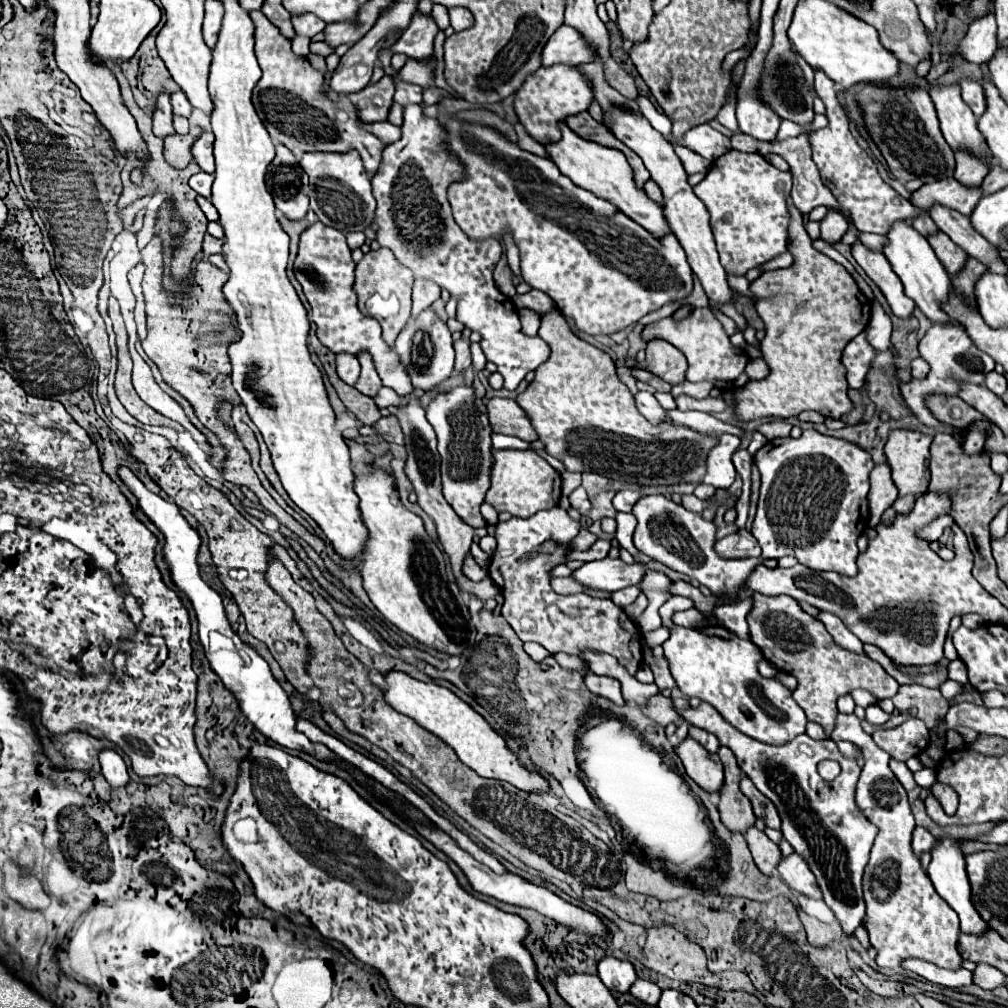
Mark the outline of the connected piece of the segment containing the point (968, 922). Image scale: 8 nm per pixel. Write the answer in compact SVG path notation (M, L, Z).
M939 837L937 843L931 849L931 863L927 867L927 873L935 885L935 891L949 903L949 907L959 915L961 921L961 931L965 933L985 933L989 929L989 925L979 917L979 913L975 911L973 903L971 903L971 887L969 887L969 879L965 873L965 855L961 851L961 843L963 839L953 839L953 837Z

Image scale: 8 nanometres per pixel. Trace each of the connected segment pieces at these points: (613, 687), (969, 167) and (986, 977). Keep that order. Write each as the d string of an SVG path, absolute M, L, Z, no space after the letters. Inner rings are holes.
M589 673L587 679L585 679L585 685L587 685L587 689L591 693L607 697L607 699L611 699L617 705L625 705L625 699L621 695L621 685L619 685L617 679L613 679L613 677L599 677L599 675Z
M955 151L955 161L955 179L967 187L981 185L985 175L991 171L991 167L983 167L979 159L971 159L971 155L963 155L963 151Z
M979 963L973 971L973 983L981 989L995 989L999 985L1005 985L1005 975L999 973L995 967L987 967Z

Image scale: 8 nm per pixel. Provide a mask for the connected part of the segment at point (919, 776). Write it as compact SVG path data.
M921 769L915 773L915 781L919 787L929 789L935 783L935 769Z

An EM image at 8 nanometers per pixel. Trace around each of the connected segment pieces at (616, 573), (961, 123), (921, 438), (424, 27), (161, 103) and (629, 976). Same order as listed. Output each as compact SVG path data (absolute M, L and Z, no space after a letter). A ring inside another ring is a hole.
M605 557L601 561L583 563L583 567L573 573L573 577L593 589L597 587L603 591L619 591L631 585L639 585L645 577L645 567L639 563L627 565L621 559Z
M927 85L929 95L935 103L939 125L945 141L951 149L969 149L977 157L991 161L989 147L977 129L977 119L961 99L957 85Z
M895 429L889 433L885 455L891 463L893 483L899 495L923 495L927 491L931 441L931 435L909 429Z
M419 13L413 15L411 25L403 31L401 39L393 45L395 53L405 53L411 59L427 61L433 59L433 39L437 35L435 21L431 17L423 17Z
M163 93L163 95L159 95L159 101L157 101L155 111L153 111L153 133L161 139L167 135L173 135L175 129L173 129L171 121L173 121L171 101L169 101L169 95Z
M607 955L599 961L597 975L607 989L611 989L611 991L615 989L615 991L621 991L621 993L627 993L629 987L633 985L633 981L637 979L631 961L617 959L613 955Z

